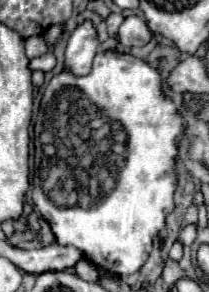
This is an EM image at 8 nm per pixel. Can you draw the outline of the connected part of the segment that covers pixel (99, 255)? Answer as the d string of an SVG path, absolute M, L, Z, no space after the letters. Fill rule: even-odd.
M103 51L103 53L95 55L93 69L91 69L89 75L77 77L69 69L63 69L59 75L55 75L49 81L49 85L45 87L41 107L39 107L39 117L35 121L35 135L33 135L33 143L35 143L33 203L35 203L37 211L41 213L41 217L51 225L51 231L55 233L57 243L77 247L99 269L119 273L119 275L131 275L131 273L139 271L141 265L145 263L151 247L153 247L153 239L159 235L159 231L165 225L167 213L171 213L173 207L175 207L173 205L173 195L175 195L175 189L177 189L175 159L179 155L179 145L181 145L181 137L183 137L185 129L187 129L187 125L185 125L183 115L177 111L175 103L169 97L163 95L161 71L155 69L153 65L149 65L147 61L139 59L139 57L133 57L129 53L119 53L119 51Z

